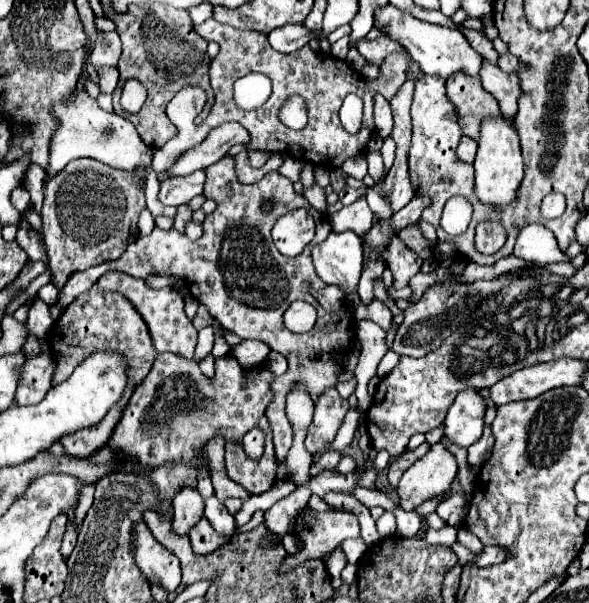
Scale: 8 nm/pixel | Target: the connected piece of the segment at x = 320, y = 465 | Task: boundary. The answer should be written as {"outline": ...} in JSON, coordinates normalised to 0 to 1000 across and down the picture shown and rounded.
{"outline":[[[572,748],[550,751],[542,766],[528,773],[525,793],[530,794],[552,778],[565,778],[576,768],[579,760],[581,755]]]}

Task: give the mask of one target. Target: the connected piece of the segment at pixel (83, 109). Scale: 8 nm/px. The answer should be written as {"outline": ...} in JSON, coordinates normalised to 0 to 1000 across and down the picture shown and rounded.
{"outline":[[[122,151],[112,164],[88,171],[88,187],[98,197],[98,211],[85,231],[85,260],[81,260],[81,274],[75,277],[78,297],[102,287],[119,267],[139,264],[139,260],[163,264],[170,270],[180,270],[180,274],[187,274],[194,280],[207,280],[207,284],[228,284],[231,277],[244,277],[251,284],[251,303],[248,303],[251,350],[261,360],[265,357],[282,357],[282,360],[299,357],[295,343],[278,343],[265,330],[272,303],[268,303],[268,287],[258,280],[258,244],[241,237],[238,224],[231,221],[231,211],[217,197],[211,197],[197,187],[173,184],[166,177],[163,164],[156,164],[146,151]]]}

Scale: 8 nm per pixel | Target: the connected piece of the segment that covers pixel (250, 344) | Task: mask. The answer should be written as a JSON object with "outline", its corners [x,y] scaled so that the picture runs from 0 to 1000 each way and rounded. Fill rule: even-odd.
{"outline":[[[411,566],[407,572],[401,572],[394,579],[394,592],[414,609],[414,612],[428,612],[428,609],[441,609],[452,599],[452,589],[458,585],[458,575],[448,575],[438,566]]]}

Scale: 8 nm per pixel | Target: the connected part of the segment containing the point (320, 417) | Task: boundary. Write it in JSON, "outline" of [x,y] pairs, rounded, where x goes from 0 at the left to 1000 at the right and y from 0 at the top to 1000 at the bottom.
{"outline":[[[557,645],[543,658],[540,682],[533,682],[531,695],[516,731],[520,745],[528,753],[543,748],[550,738],[557,738],[570,725],[570,718],[574,718],[574,711],[577,711],[577,705],[584,698],[584,688],[591,685],[591,678],[594,678],[591,665],[577,662],[570,645]]]}

